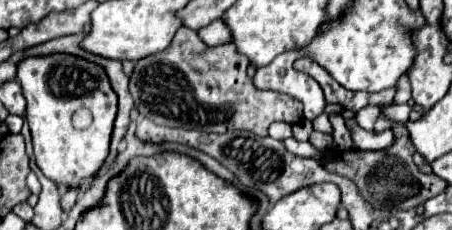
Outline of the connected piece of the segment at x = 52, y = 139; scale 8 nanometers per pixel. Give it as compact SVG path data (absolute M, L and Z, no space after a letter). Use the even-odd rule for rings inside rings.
M55 52L47 56L23 58L17 64L17 80L27 100L27 122L33 136L35 162L41 172L55 184L69 188L79 186L85 176L95 176L109 154L113 120L117 114L117 94L113 92L103 66L85 58ZM77 108L89 108L93 122L85 130L77 130L71 116Z

